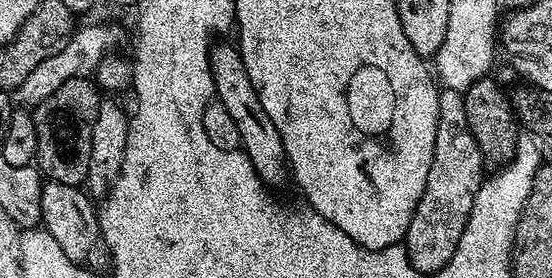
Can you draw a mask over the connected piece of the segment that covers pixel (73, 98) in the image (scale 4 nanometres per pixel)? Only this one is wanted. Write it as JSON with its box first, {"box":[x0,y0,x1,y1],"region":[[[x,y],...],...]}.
{"box":[32,76,102,186],"region":[[[88,76],[73,77],[55,95],[49,95],[32,110],[35,135],[39,135],[36,164],[48,180],[80,186],[88,178],[91,163],[91,131],[102,94]]]}

